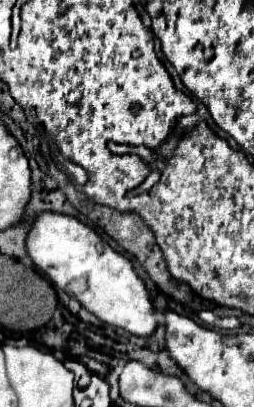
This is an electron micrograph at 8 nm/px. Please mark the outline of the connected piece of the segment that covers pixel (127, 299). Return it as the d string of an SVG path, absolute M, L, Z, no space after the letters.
M43 212L27 236L27 250L33 264L45 272L51 282L77 298L99 320L123 328L135 336L151 336L157 330L157 314L143 278L135 272L133 262L113 250L89 226L67 214Z

